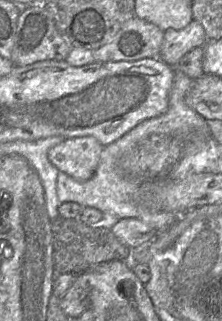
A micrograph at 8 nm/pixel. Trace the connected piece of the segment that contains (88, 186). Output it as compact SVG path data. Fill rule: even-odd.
M106 146L100 156L98 166L92 176L84 182L77 181L64 172L58 173L57 196L60 203L75 202L82 207L94 207L104 214L104 222L112 226L120 219L137 218L155 228L158 233L166 231L178 218L179 214L154 210L142 201L139 190L141 182L126 178L119 172L117 160L123 155L123 149Z

